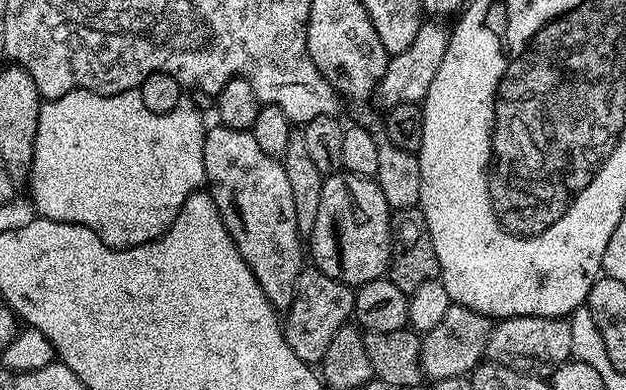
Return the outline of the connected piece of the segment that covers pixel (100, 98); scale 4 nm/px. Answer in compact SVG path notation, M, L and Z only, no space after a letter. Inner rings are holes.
M75 89L61 97L45 100L40 107L38 115L38 131L34 139L34 155L32 156L32 172L30 174L30 186L32 185L32 201L36 204L36 213L41 217L49 217L51 221L65 221L75 225L85 225L102 239L112 249L129 249L135 245L141 245L152 241L155 237L163 235L174 223L174 219L180 213L181 207L191 193L197 192L205 184L204 176L204 135L206 124L204 117L188 102L181 100L170 111L155 113L142 103L142 95L134 89L127 89L114 95L102 95L91 93L89 89Z

